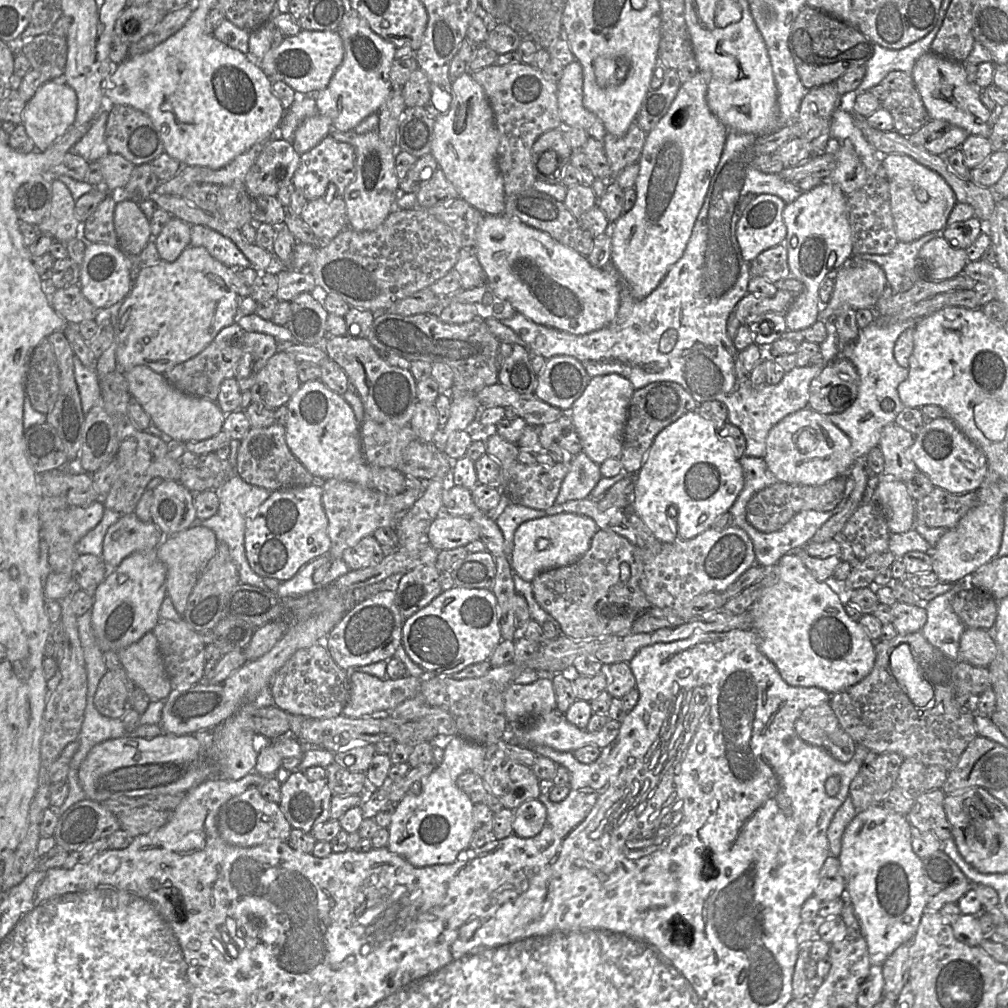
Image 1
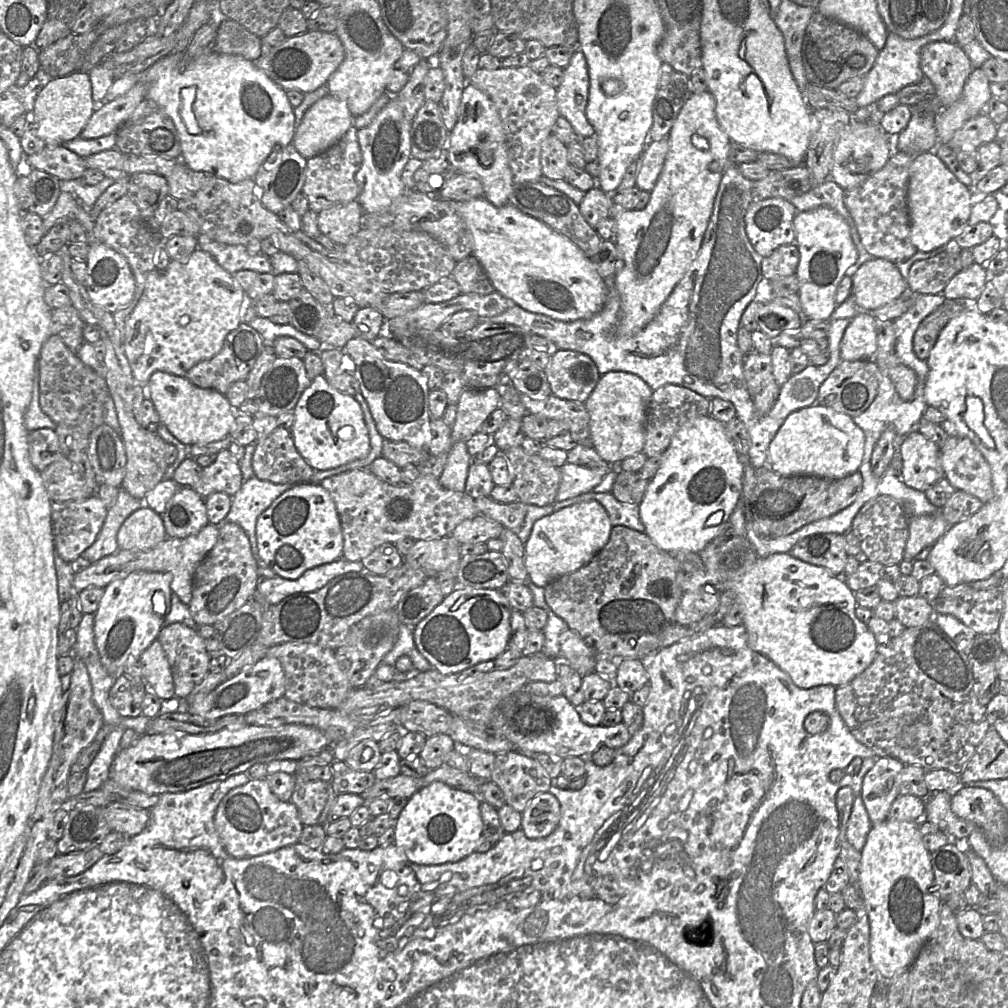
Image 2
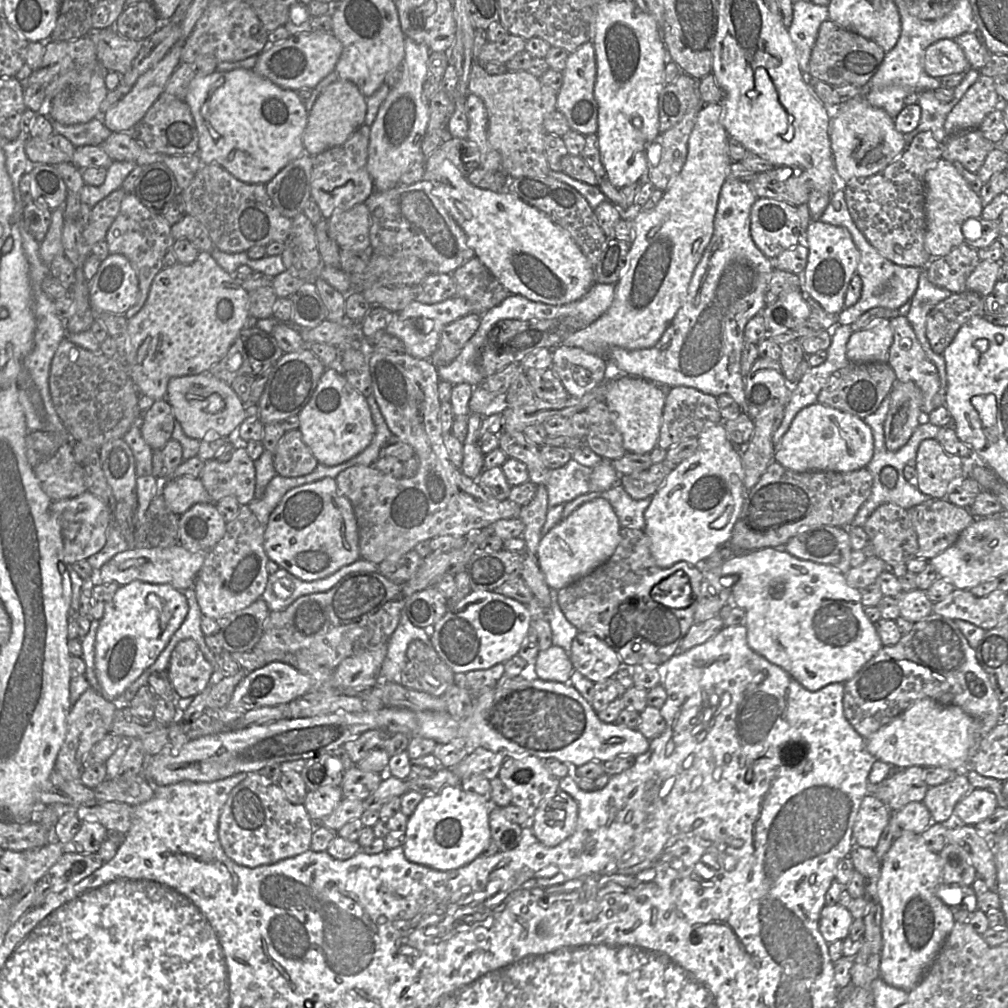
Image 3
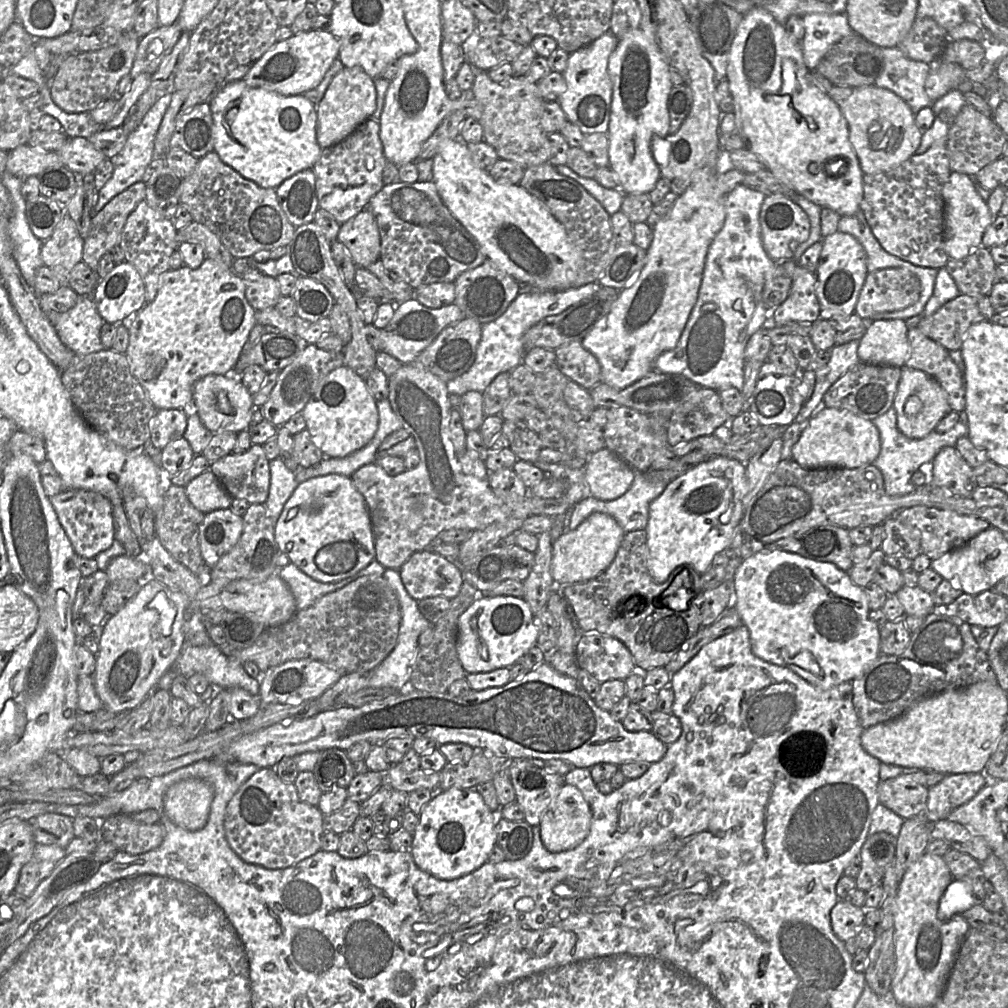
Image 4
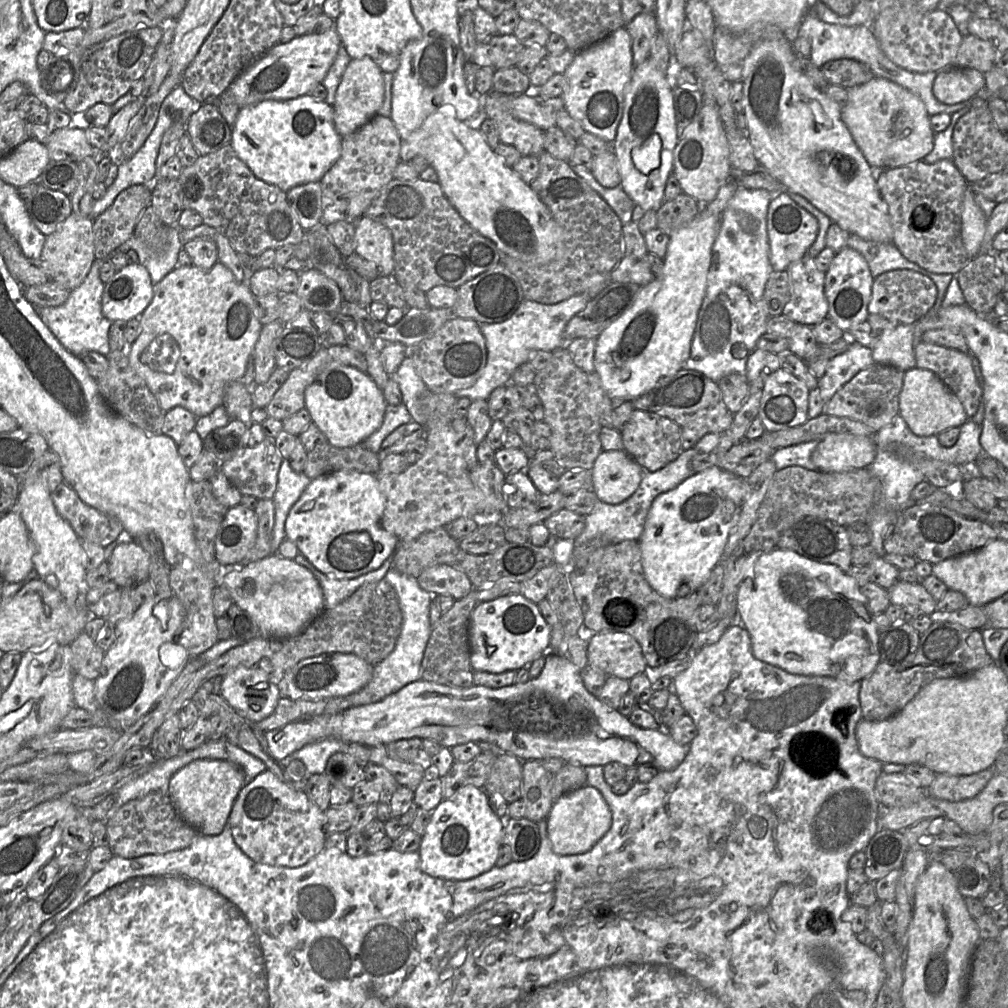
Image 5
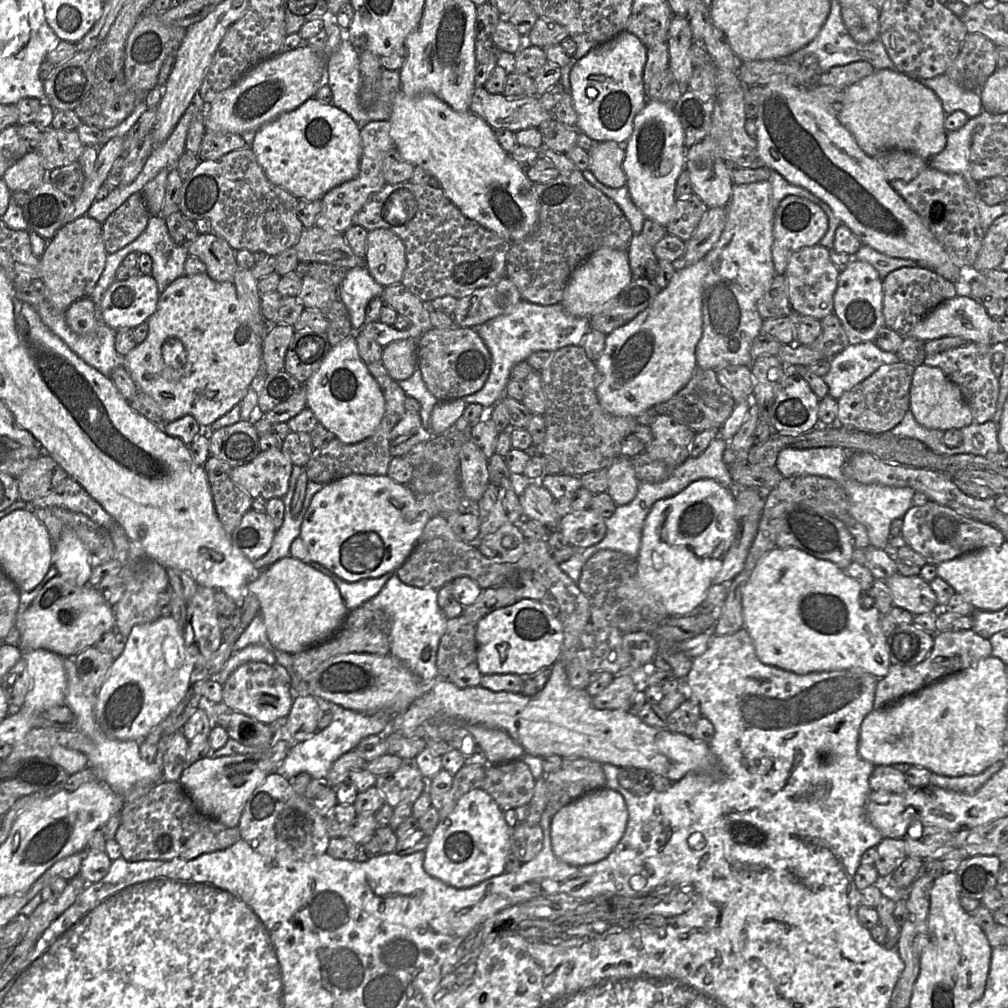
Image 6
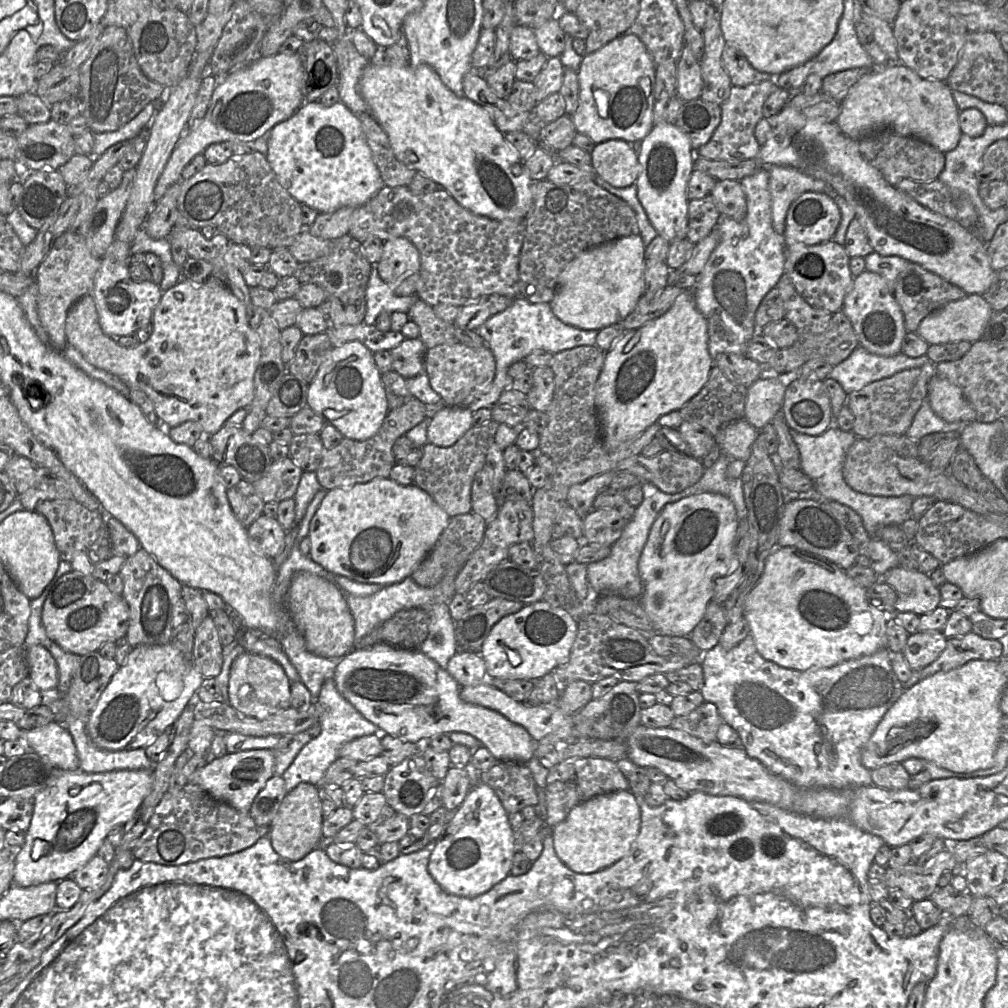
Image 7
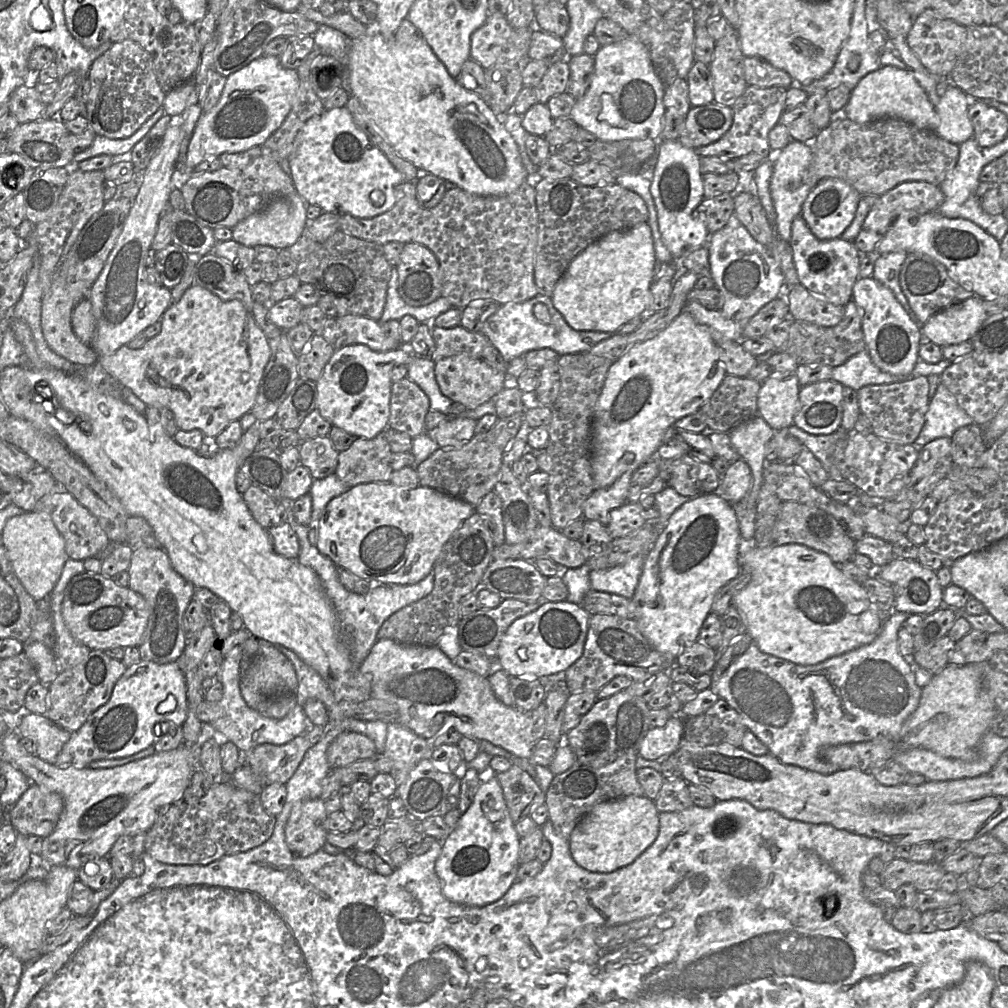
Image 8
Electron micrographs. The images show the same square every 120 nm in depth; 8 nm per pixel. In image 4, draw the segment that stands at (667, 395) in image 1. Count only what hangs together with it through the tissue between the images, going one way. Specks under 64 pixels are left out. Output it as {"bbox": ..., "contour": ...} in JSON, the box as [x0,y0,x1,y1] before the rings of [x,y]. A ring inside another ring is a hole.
{"bbox":[667,388,729,447],"contour":[[[701,388],[691,393],[668,419],[667,443],[673,447],[700,436],[713,435],[718,427],[729,421],[719,392]]]}

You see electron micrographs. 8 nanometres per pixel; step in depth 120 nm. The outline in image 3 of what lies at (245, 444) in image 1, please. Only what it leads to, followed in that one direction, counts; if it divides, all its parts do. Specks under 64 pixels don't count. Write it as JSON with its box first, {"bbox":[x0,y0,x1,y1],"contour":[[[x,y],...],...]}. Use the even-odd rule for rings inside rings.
{"bbox":[273,429,319,477],"contour":[[[296,429],[285,432],[279,440],[273,464],[277,475],[299,477],[311,473],[319,463]]]}

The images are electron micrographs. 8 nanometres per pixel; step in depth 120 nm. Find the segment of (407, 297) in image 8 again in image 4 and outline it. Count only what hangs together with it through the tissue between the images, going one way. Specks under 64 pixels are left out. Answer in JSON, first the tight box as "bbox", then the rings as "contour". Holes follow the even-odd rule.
{"bbox":[337,207,380,268],"contour":[[[368,207],[341,224],[337,240],[345,246],[357,267],[367,268],[380,258],[380,234]]]}

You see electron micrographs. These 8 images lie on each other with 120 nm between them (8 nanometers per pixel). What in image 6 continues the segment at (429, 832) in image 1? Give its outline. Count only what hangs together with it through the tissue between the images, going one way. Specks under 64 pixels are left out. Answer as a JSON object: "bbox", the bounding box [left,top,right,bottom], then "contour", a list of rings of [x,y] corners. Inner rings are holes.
{"bbox":[424,788,511,888],"contour":[[[482,788],[461,796],[452,812],[439,821],[424,850],[424,871],[431,877],[454,888],[469,888],[505,872],[505,860],[511,851],[511,828],[505,822],[503,809]]]}

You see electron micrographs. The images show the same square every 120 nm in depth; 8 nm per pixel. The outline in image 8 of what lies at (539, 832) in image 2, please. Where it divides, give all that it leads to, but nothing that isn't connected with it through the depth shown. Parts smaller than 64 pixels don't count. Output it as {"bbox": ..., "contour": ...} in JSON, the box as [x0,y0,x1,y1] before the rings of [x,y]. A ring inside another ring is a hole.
{"bbox":[568,795,659,873],"contour":[[[629,795],[596,804],[576,825],[568,840],[574,861],[585,870],[610,873],[635,862],[657,839],[659,811],[646,796]]]}

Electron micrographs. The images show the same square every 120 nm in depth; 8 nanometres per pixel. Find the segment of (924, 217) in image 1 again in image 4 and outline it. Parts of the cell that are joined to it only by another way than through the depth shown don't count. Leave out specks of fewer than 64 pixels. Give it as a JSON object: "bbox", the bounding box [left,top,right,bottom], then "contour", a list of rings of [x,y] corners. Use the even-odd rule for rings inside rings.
{"bbox":[942,171,994,260],"contour":[[[952,171],[942,189],[944,200],[944,245],[950,259],[959,260],[980,247],[982,236],[994,217],[987,203],[975,191],[973,179],[964,173]]]}

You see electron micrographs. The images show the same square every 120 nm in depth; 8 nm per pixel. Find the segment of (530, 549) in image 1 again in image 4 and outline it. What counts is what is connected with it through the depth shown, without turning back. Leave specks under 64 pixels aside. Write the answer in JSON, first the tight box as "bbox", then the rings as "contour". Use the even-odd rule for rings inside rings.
{"bbox":[551,514,624,588],"contour":[[[590,514],[577,528],[560,535],[552,542],[551,574],[557,588],[595,578],[613,561],[624,536],[624,530],[610,515]]]}

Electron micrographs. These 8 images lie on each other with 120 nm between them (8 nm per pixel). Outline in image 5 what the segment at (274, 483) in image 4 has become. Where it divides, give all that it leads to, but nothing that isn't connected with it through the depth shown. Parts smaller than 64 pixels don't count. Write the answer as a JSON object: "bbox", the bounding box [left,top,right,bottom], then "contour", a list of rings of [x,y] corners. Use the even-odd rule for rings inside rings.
{"bbox":[271,459,312,554],"contour":[[[284,459],[279,469],[278,473],[278,483],[277,488],[272,498],[275,506],[275,524],[273,528],[272,534],[272,542],[271,542],[271,553],[278,554],[279,547],[281,543],[286,539],[285,533],[285,521],[289,514],[292,506],[297,502],[301,494],[307,488],[312,480],[305,476],[303,473],[295,473],[288,460]]]}

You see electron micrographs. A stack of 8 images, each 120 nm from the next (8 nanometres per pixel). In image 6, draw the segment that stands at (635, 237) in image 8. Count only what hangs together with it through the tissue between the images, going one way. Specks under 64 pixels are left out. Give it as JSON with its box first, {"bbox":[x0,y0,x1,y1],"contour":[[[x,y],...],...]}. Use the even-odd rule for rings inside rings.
{"bbox":[560,248,632,318],"contour":[[[601,248],[574,269],[564,288],[560,304],[572,316],[590,318],[608,308],[609,302],[618,296],[631,280],[632,272],[626,250]]]}

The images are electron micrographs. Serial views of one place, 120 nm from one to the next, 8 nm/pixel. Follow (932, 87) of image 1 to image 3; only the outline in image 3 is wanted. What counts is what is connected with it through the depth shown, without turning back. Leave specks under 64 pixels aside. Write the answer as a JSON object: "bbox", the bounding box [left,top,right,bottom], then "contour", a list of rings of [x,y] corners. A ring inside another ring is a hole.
{"bbox":[924,39,969,78],"contour":[[[941,39],[927,47],[924,70],[933,78],[963,73],[969,64],[961,47],[953,39]]]}

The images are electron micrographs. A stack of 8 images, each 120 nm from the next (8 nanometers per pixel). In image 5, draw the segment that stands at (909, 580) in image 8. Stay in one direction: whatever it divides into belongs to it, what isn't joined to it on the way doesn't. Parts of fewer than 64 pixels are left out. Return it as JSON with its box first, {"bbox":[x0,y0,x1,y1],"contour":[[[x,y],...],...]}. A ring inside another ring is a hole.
{"bbox":[888,581,937,618],"contour":[[[897,581],[888,589],[890,602],[903,608],[909,618],[932,615],[937,610],[937,601],[921,582]]]}

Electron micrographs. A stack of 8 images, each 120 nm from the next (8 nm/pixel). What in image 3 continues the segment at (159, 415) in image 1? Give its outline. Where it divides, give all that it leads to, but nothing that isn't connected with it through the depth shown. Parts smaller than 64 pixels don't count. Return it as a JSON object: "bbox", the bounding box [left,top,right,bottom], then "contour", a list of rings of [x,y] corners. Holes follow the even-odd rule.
{"bbox":[165,372,245,440],"contour":[[[209,372],[195,376],[172,378],[168,382],[165,399],[172,407],[176,421],[190,438],[203,440],[208,436],[228,437],[245,420],[245,404],[231,385],[214,377]]]}

